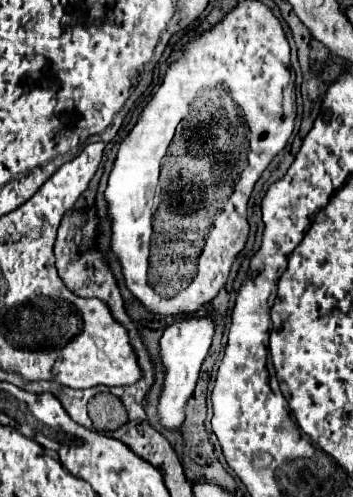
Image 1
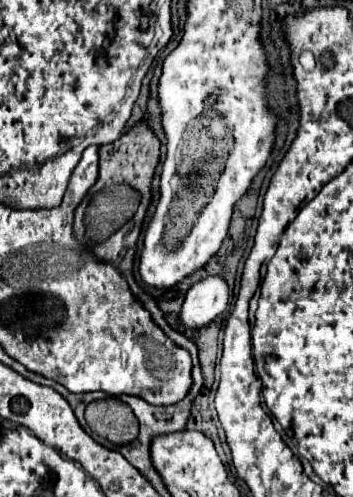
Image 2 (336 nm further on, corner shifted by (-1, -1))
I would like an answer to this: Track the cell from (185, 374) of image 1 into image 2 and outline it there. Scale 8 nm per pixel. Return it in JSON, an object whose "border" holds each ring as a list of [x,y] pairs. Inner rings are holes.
{"border":[[[206,275],[188,289],[180,311],[180,321],[194,329],[206,327],[226,311],[228,299],[230,287],[226,279],[222,275]]]}

